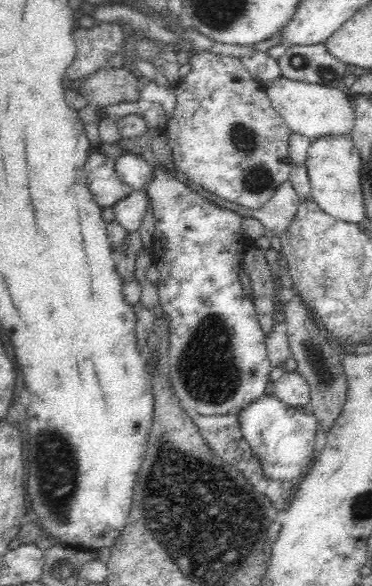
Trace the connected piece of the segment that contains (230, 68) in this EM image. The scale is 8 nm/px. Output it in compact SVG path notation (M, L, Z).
M200 51L188 64L190 72L174 86L177 105L166 125L176 168L186 174L190 184L198 186L204 195L223 204L262 208L273 198L276 188L289 180L292 162L288 148L289 136L293 132L271 107L263 84L251 76L234 56Z

